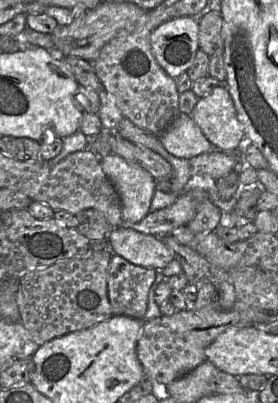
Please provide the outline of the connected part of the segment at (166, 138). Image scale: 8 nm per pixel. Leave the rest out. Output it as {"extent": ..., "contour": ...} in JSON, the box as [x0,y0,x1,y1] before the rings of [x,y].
{"extent":[160,113,215,159],"contour":[[[185,113],[177,116],[161,134],[160,141],[168,152],[178,158],[192,159],[215,149],[191,115]]]}

